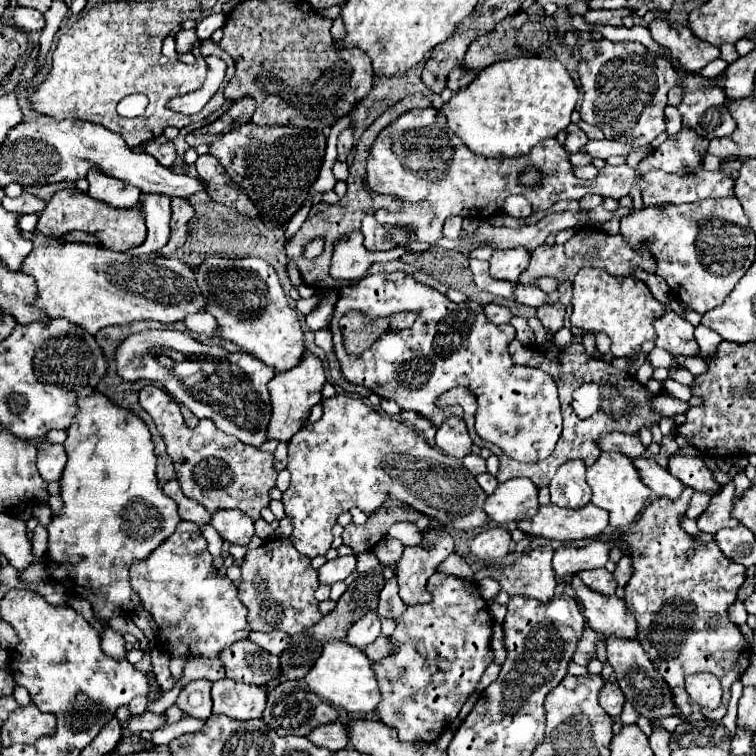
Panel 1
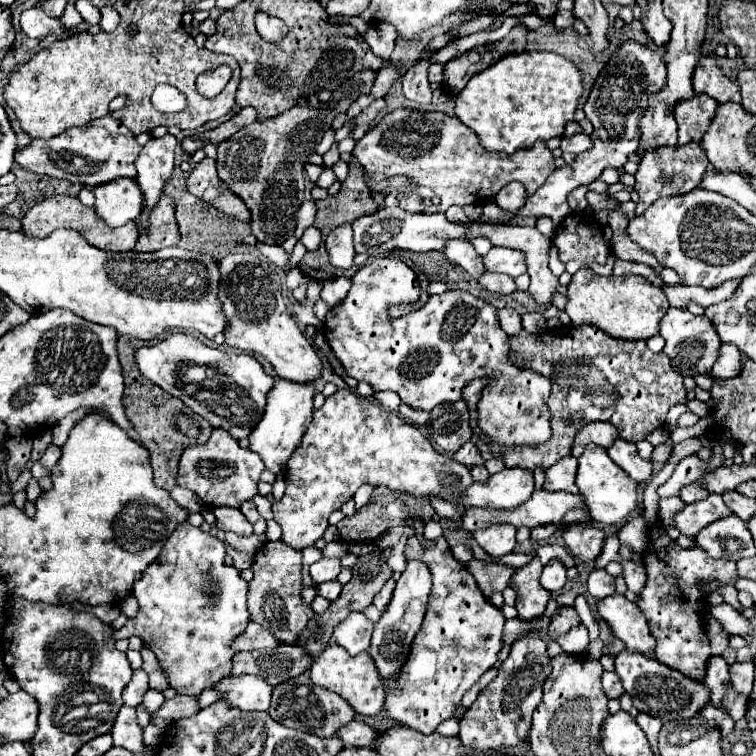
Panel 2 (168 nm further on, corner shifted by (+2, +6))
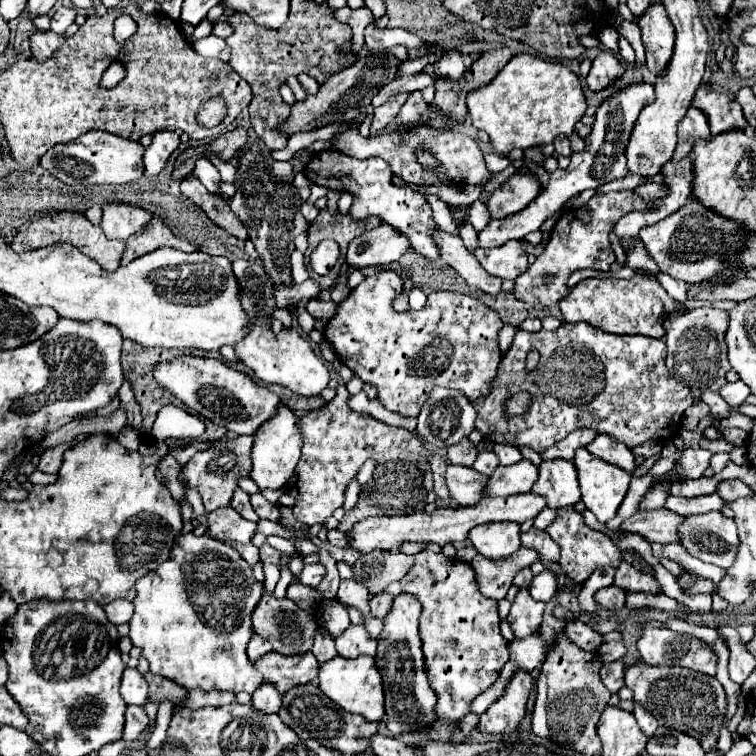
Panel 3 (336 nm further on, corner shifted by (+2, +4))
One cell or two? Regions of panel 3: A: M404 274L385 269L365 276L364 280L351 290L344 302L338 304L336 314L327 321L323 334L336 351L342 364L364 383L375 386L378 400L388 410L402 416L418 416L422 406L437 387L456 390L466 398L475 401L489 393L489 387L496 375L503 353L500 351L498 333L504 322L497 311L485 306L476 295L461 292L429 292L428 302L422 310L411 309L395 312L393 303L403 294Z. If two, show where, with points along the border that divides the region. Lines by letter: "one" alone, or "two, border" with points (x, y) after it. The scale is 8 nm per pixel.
A: one

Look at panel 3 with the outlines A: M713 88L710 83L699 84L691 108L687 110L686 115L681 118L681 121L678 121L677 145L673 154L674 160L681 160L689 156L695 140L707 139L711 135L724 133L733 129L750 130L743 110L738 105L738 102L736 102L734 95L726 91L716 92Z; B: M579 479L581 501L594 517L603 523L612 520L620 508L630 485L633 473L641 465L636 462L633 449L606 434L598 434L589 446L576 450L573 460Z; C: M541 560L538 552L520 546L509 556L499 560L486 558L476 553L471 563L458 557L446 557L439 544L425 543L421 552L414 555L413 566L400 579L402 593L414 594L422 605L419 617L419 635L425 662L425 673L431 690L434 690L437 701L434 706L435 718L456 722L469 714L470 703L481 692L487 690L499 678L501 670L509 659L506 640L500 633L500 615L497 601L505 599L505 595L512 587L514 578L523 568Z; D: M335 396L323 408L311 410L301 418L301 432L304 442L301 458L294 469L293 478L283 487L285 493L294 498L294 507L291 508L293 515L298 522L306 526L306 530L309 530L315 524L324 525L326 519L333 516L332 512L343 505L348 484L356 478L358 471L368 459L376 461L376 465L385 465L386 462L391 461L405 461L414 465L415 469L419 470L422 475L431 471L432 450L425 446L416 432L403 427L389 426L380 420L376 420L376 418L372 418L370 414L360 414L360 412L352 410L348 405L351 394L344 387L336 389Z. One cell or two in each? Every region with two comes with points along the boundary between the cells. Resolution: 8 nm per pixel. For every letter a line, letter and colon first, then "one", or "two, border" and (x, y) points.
A: two, border (691, 106), (694, 105), (703, 111), (707, 117), (711, 134)
B: two, border (586, 447), (601, 459), (614, 463), (632, 475)
C: two, border (471, 563), (478, 589), (482, 594), (496, 601)
D: one

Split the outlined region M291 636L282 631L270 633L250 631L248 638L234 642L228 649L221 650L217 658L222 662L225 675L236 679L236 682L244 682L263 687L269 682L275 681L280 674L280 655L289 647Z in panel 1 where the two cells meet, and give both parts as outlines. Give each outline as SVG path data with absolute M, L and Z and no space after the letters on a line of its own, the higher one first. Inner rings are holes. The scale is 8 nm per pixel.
M250 631L249 641L255 642L262 649L267 650L269 654L279 656L289 647L291 636L282 631L273 631L270 633Z
M249 638L239 640L221 650L217 658L222 662L225 675L244 682L263 687L275 681L280 674L279 656L269 654L267 650L249 641Z

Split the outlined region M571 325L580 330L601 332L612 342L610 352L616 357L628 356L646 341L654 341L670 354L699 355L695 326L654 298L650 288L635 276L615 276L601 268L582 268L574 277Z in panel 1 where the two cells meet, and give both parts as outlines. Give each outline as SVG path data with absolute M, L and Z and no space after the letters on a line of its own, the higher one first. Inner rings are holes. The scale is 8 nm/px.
M582 268L574 277L572 295L572 316L570 316L571 325L580 330L601 332L612 342L610 352L616 357L628 356L635 348L642 346L646 341L654 341L656 331L654 322L661 318L667 311L665 304L662 304L654 298L650 288L638 280L635 276L615 276L601 268Z
M667 309L666 313L654 322L655 346L666 349L670 354L692 357L699 355L695 340L695 326L676 312Z

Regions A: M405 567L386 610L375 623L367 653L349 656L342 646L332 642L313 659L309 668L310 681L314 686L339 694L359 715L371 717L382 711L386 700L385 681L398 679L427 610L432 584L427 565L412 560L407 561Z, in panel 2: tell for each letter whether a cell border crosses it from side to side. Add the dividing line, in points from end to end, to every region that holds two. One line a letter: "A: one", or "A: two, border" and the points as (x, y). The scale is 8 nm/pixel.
A: two, border (368, 653), (379, 676), (384, 681)

